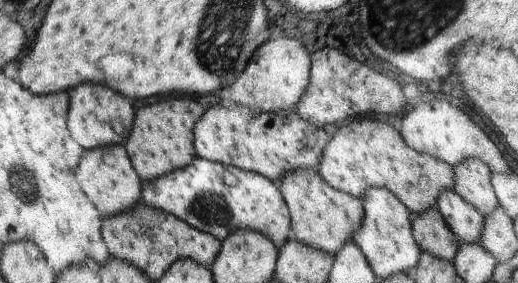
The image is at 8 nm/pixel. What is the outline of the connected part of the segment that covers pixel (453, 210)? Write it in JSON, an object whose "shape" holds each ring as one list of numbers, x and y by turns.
{"shape":[[446,190,438,196,435,208,440,211,460,244,480,244,485,217,466,200,462,200,462,196,454,190]]}

